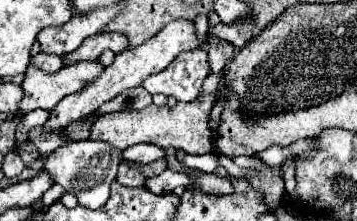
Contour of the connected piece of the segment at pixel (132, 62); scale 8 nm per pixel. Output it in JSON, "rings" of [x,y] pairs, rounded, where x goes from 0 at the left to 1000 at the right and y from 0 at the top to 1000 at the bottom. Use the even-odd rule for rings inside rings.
{"rings":[[[482,90],[476,109],[465,109],[431,172],[409,181],[398,208],[381,208],[370,226],[347,226],[347,235],[331,235],[319,281],[308,299],[291,308],[291,326],[269,353],[269,371],[246,371],[224,416],[213,425],[196,425],[190,443],[179,443],[151,498],[146,498],[146,525],[140,543],[123,561],[123,588],[179,588],[185,570],[196,570],[202,552],[218,552],[241,525],[252,525],[258,507],[269,507],[291,462],[314,452],[319,434],[331,434],[342,407],[359,407],[359,398],[381,398],[392,389],[392,371],[426,335],[443,335],[454,326],[459,308],[471,308],[471,290],[482,271],[493,271],[493,253],[504,235],[527,235],[527,226],[549,226],[560,217],[566,190],[555,181],[549,163],[549,127],[543,127],[543,100],[538,90]]]}

